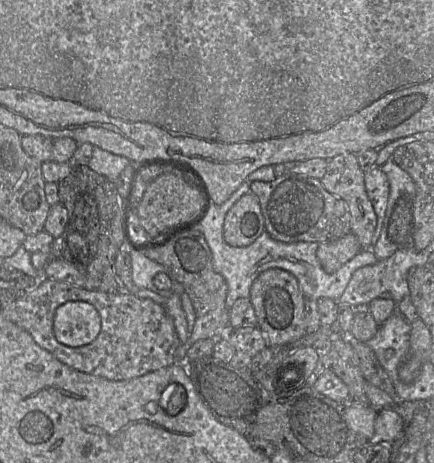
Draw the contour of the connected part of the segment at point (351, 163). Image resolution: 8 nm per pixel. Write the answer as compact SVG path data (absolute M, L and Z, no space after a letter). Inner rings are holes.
M343 153L328 160L326 173L320 181L329 193L345 202L351 215L351 233L357 237L362 249L371 249L377 216L367 195L364 172L355 154Z

